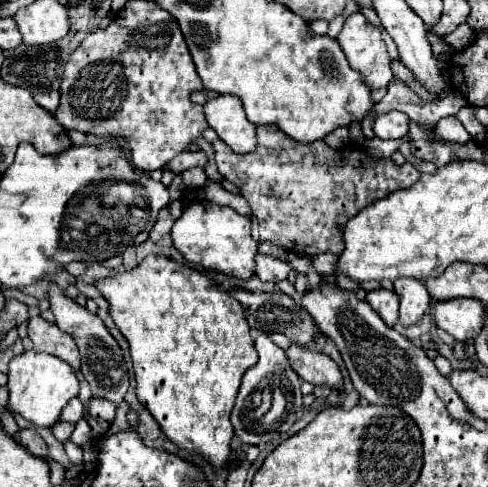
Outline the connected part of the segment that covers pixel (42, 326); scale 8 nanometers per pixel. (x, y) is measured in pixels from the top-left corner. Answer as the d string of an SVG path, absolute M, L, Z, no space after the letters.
M35 315L29 319L29 337L35 345L35 351L57 355L79 371L79 349L73 337L63 333L57 325L47 323L41 315Z

